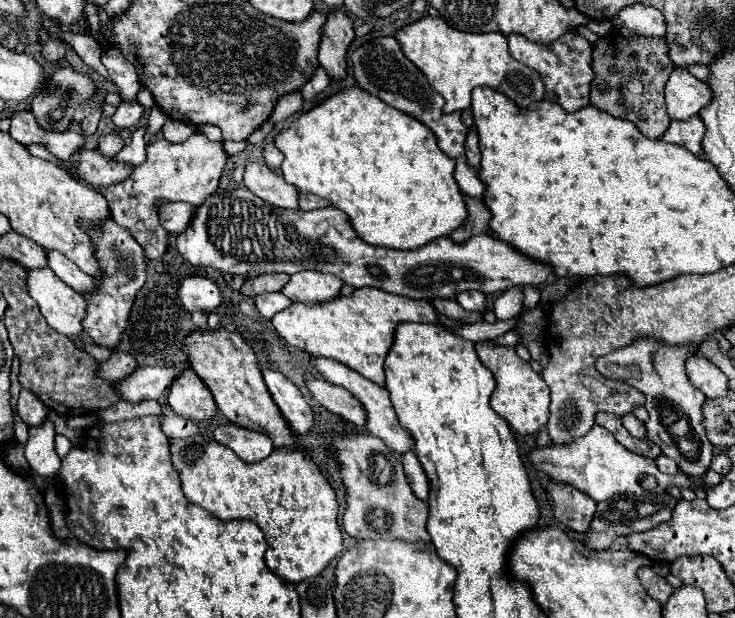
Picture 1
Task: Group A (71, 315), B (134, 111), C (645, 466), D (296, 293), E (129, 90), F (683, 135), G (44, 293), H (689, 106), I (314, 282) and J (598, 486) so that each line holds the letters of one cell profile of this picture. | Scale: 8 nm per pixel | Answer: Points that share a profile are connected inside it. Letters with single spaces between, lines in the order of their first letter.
A G
B
C J
D I
E
F
H

